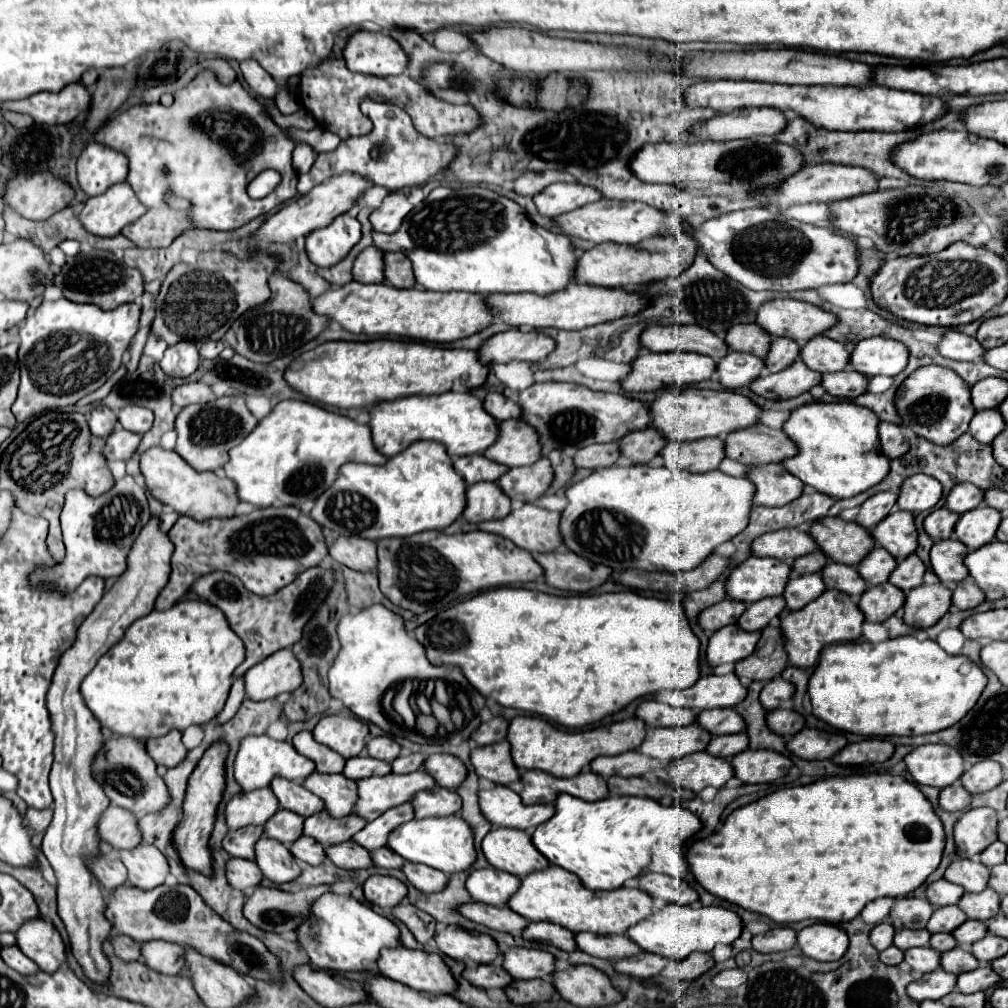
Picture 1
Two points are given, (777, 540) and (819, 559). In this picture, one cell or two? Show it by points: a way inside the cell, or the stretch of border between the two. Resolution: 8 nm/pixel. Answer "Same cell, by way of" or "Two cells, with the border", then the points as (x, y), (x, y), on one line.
Two cells, with the border (791, 564), (791, 562), (794, 562), (796, 559), (799, 559), (804, 555), (809, 555), (810, 553), (819, 550)

